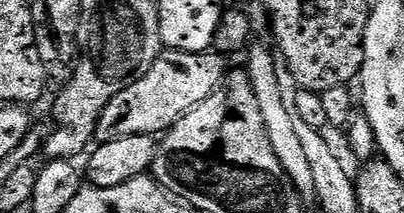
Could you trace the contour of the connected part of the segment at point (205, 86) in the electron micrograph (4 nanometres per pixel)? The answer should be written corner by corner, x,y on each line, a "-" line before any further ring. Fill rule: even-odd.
163,50
152,65
152,69
148,69
148,73
144,73
144,77
140,77
140,81
132,81
132,85
128,85
128,89
124,89
124,93
116,93
116,97
112,97
112,101
108,101
108,105
104,105
104,109
98,115
95,140
98,143
107,143
116,141
120,137
157,136
159,133
169,131
172,124
180,121
180,117
187,115
192,108
200,105
200,101
204,101
212,92
223,86
228,74
228,66
226,67
225,61
227,62
218,53
184,53
183,51

